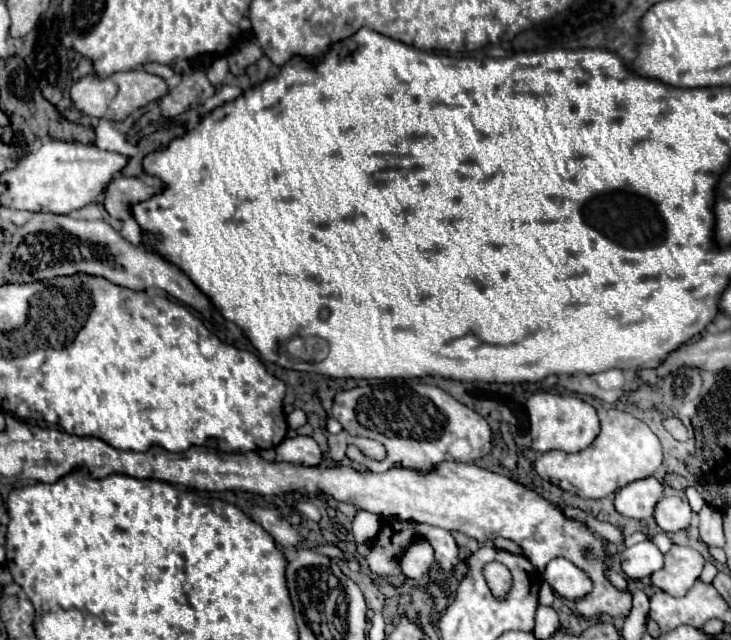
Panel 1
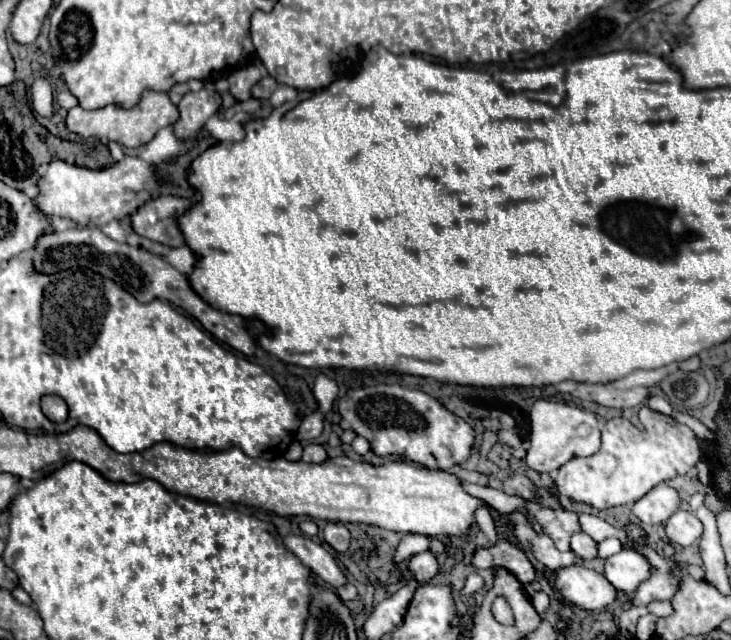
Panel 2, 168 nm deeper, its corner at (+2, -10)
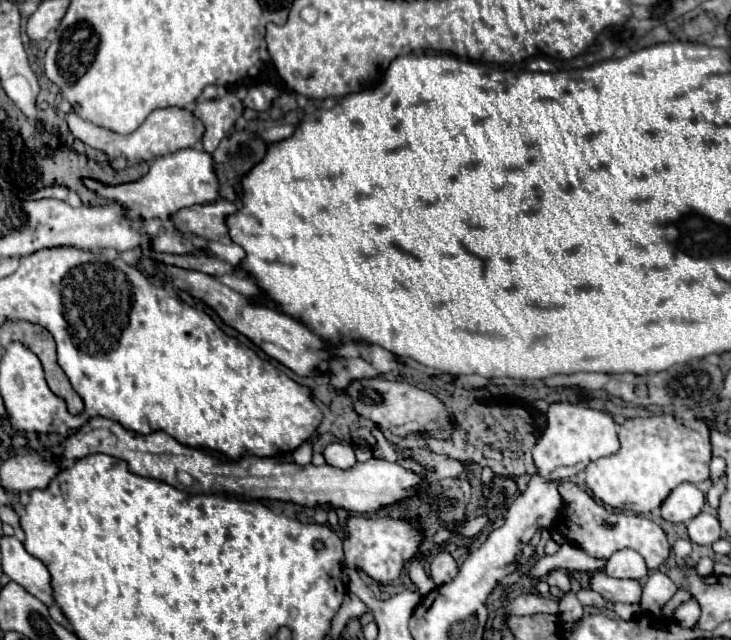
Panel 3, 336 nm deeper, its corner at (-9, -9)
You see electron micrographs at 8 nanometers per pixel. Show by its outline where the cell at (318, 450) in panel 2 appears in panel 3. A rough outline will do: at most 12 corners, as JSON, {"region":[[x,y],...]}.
{"region":[[329,443],[323,457],[329,465],[355,465],[351,443]]}

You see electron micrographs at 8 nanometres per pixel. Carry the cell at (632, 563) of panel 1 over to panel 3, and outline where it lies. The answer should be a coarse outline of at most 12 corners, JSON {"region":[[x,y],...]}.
{"region":[[621,549],[607,561],[605,573],[619,579],[647,577],[645,559]]}

